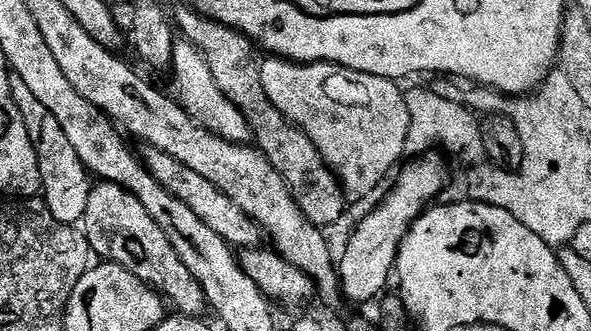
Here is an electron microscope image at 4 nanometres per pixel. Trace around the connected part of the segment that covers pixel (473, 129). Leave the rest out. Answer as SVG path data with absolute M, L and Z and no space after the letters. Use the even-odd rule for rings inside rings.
M428 87L414 88L405 101L411 114L411 126L407 134L406 153L416 158L434 150L444 150L450 157L458 156L463 163L473 166L482 159L485 147L481 141L481 126L476 116L464 103L448 100L437 92L428 92Z

